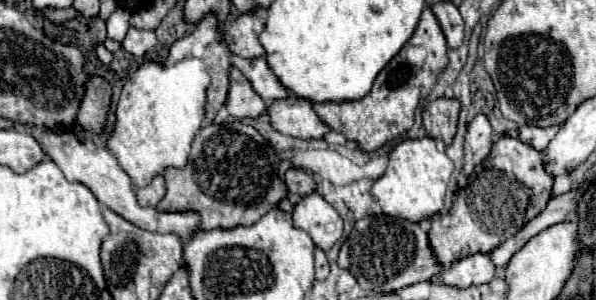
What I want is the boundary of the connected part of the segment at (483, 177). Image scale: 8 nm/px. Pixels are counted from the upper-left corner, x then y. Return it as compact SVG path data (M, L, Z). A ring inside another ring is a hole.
M502 135L482 165L476 165L470 183L460 191L444 217L432 217L428 243L442 267L470 253L490 253L508 237L516 235L550 201L552 175L544 171L542 153L516 137Z

